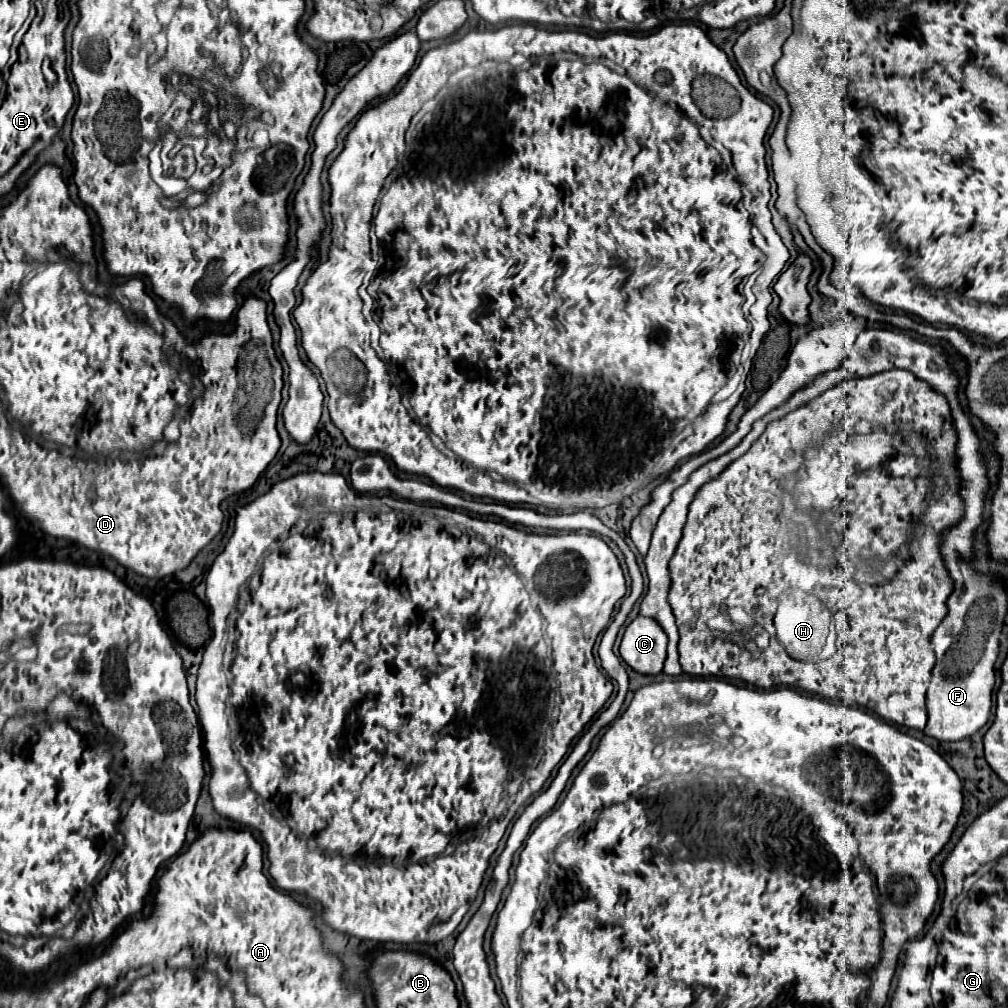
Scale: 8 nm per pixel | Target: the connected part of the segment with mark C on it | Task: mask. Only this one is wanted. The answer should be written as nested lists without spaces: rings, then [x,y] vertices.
[[[638,615],[624,631],[620,643],[622,659],[642,675],[662,673],[668,637],[664,629],[648,617]]]

